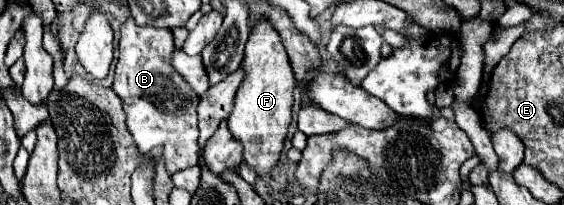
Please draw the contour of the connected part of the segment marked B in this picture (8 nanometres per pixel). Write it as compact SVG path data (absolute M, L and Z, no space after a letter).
M129 17L121 25L121 41L119 41L119 61L115 69L115 81L113 81L113 91L119 95L123 101L123 109L127 113L127 127L139 147L141 153L151 155L153 151L161 151L167 163L169 173L177 173L181 169L199 165L199 145L197 139L193 143L193 133L199 137L197 129L197 103L199 97L195 91L173 71L171 67L171 55L175 51L173 45L173 33L169 29L155 29L155 27L139 27L133 17Z

